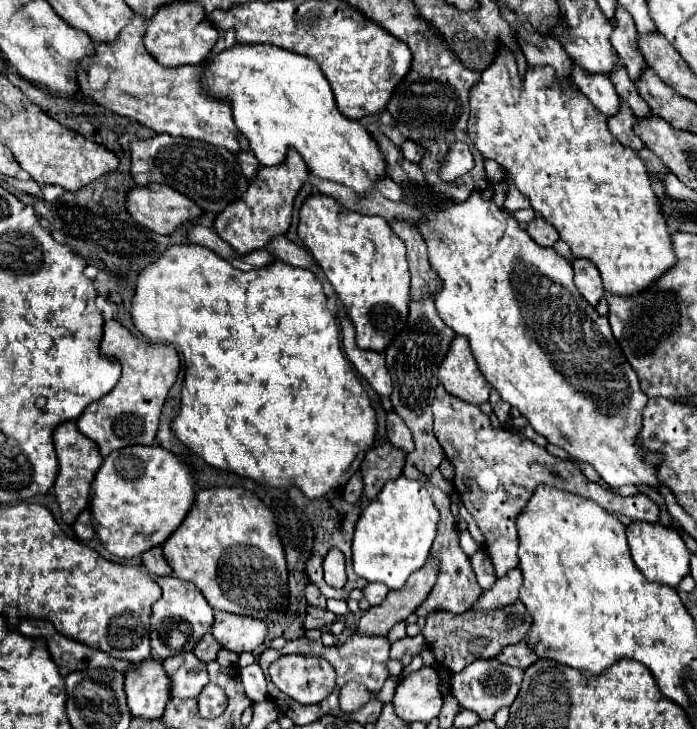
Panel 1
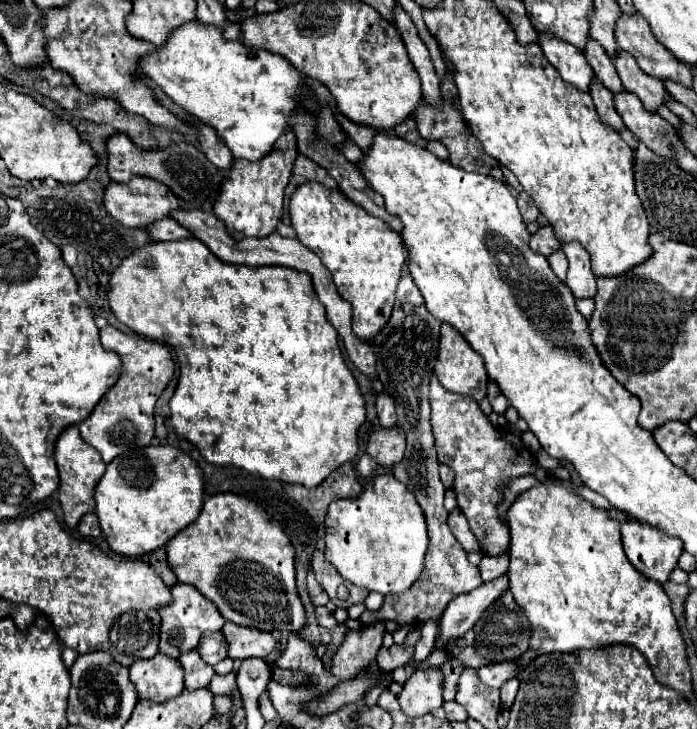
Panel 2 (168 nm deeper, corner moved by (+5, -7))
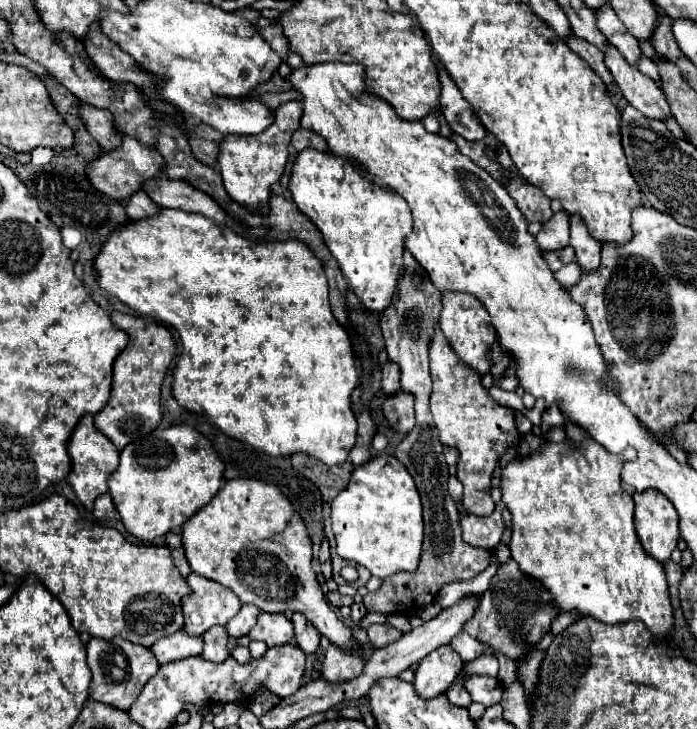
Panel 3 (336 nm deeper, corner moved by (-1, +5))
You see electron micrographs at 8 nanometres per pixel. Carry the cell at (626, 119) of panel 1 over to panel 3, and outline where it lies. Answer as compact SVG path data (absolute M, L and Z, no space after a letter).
M572 32L570 34L570 38L566 40L566 44L574 50L574 52L578 52L588 64L590 64L590 68L592 70L596 70L596 74L598 76L602 76L602 80L606 82L606 84L612 84L614 80L612 80L612 74L608 72L608 68L604 66L604 54L596 48L596 46L592 46L592 44L588 44L586 40L580 40L580 38L576 38L576 34Z

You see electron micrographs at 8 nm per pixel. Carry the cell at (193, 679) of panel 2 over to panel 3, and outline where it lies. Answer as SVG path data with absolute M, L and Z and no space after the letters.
M214 626L204 632L204 652L202 656L212 662L224 662L230 656L228 632L224 626Z

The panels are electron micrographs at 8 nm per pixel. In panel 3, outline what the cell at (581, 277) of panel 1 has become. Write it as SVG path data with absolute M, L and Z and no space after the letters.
M570 216L570 246L574 248L576 262L582 268L594 270L600 264L602 244L590 236L590 232L580 216Z

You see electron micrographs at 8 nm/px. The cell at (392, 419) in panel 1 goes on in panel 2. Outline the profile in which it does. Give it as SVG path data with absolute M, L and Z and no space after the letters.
M380 394L380 396L378 396L378 400L376 400L376 410L378 410L380 426L384 426L384 428L392 428L392 426L396 426L394 400L390 400L390 396Z

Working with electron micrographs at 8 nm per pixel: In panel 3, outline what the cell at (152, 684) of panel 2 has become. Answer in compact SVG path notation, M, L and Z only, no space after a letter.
M178 630L176 634L158 640L152 646L152 652L156 656L156 660L160 660L160 664L168 664L180 658L188 658L188 656L198 656L202 654L204 648L204 640L202 636L190 636L186 630Z

